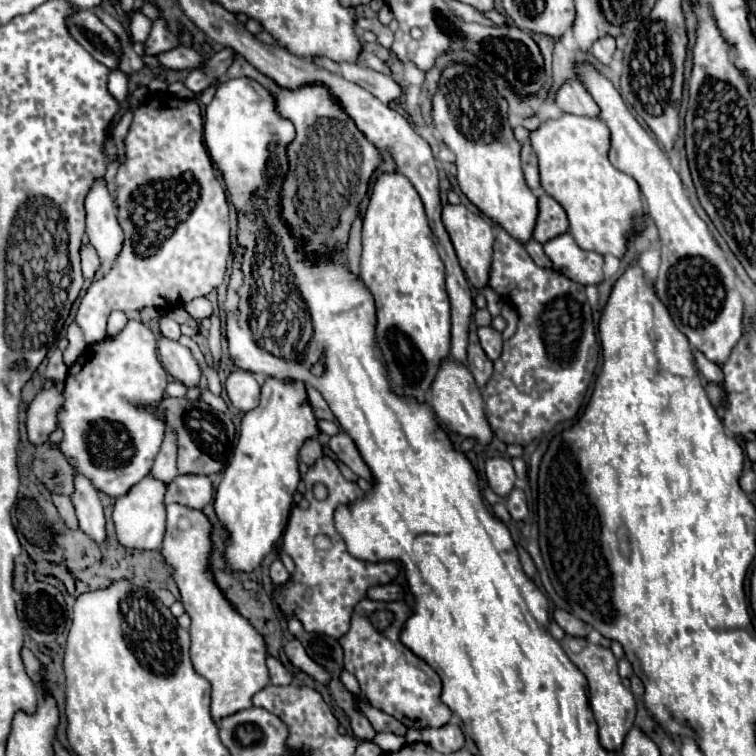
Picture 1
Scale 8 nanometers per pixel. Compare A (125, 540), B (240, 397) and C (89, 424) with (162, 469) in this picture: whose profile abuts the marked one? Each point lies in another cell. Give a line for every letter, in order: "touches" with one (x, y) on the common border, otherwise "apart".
A: touches (158, 479)
B: apart
C: touches (158, 452)

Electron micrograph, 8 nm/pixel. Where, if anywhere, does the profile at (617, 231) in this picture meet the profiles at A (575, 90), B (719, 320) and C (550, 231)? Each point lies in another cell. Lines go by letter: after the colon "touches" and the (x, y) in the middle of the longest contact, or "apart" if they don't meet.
A: touches (581, 115)
B: touches (621, 170)
C: touches (561, 206)

